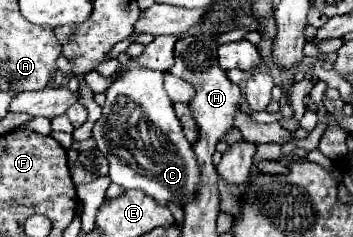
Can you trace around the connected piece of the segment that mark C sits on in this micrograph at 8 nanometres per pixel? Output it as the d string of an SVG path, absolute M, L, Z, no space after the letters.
M130 67L120 79L112 83L112 87L106 91L106 103L102 117L94 123L92 139L96 141L96 147L106 155L110 163L110 179L112 183L124 187L124 189L142 189L158 203L174 201L176 205L186 205L196 191L200 183L200 171L198 163L194 159L192 145L186 141L180 121L176 119L172 101L168 99L164 91L162 71L154 71L148 67Z

